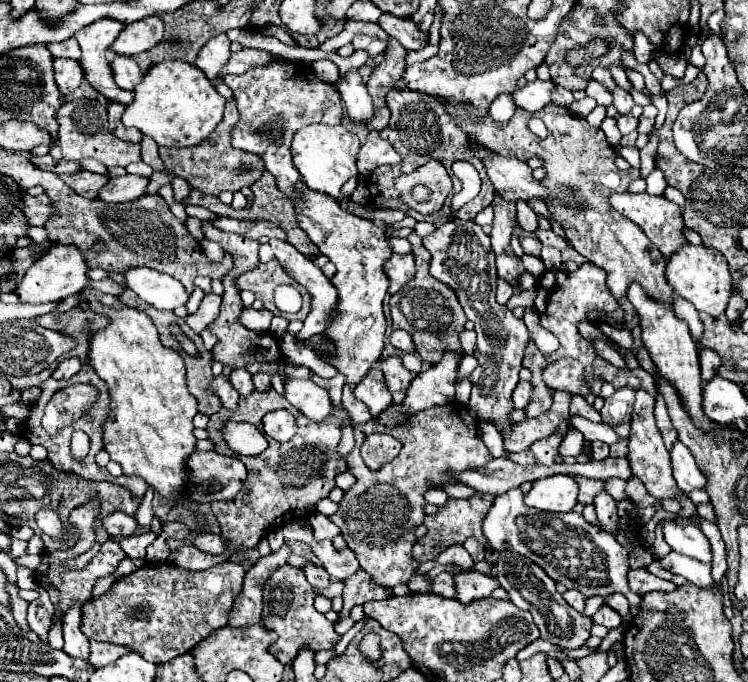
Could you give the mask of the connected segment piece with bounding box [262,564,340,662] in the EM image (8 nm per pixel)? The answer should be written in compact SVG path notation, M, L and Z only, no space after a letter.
M290 564L282 566L282 570L276 570L276 574L272 574L272 580L268 580L262 624L278 634L278 642L272 646L272 654L280 662L292 662L296 650L302 644L312 646L312 650L330 650L340 640L340 636L334 632L334 624L314 608L314 588L308 584L304 570Z

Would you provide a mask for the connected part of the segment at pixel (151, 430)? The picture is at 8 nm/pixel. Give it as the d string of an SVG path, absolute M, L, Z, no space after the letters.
M86 288L82 292L80 306L96 310L112 320L110 326L94 334L88 354L88 362L96 368L96 374L102 380L106 380L112 394L110 420L104 424L104 450L108 450L114 462L120 462L126 476L144 478L146 484L156 494L160 494L164 506L174 506L176 502L186 498L186 490L190 484L190 470L186 462L196 452L196 436L194 436L192 420L198 414L198 400L188 392L184 360L176 350L166 348L160 342L156 326L144 312L128 308L116 296L98 292L94 288Z

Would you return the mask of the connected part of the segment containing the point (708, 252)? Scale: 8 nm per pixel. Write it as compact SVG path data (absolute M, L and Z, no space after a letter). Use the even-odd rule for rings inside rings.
M684 246L678 254L672 254L666 264L666 280L672 286L674 294L686 298L698 312L706 312L714 318L726 312L728 298L732 296L732 274L724 254L706 246Z

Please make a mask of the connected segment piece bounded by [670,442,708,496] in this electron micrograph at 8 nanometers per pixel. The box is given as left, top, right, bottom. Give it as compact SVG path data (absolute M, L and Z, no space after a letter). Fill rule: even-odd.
M676 442L672 452L672 468L674 468L674 480L678 484L678 488L688 496L692 490L702 490L706 488L706 474L702 472L702 468L698 466L698 462L694 460L692 452L682 444Z

